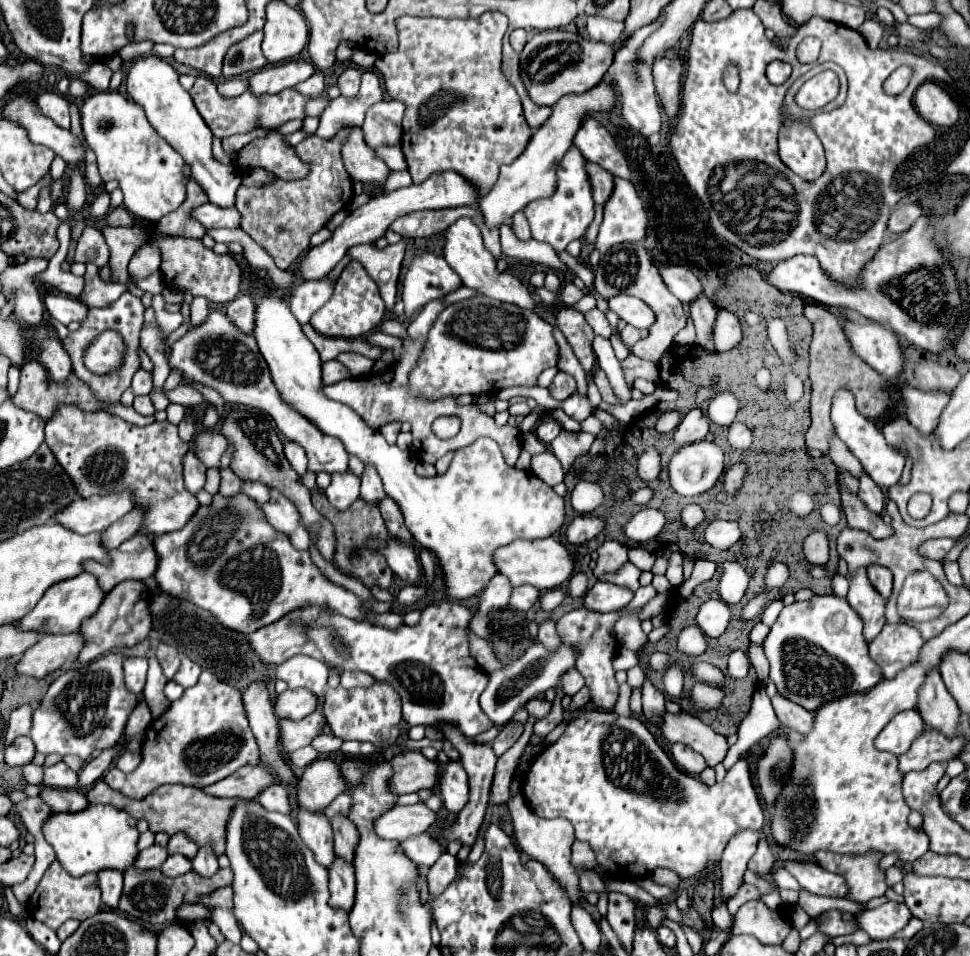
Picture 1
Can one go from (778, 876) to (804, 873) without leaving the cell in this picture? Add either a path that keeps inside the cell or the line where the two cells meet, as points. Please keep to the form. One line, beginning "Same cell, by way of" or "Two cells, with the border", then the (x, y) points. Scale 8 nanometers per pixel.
Two cells, with the border (782, 865), (786, 870), (788, 870), (788, 872), (792, 876), (794, 876), (794, 878), (796, 878), (796, 880), (800, 883), (800, 886), (803, 889)

